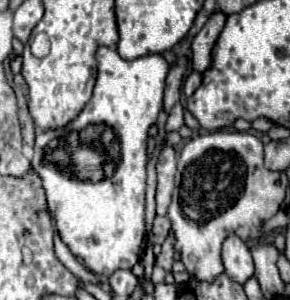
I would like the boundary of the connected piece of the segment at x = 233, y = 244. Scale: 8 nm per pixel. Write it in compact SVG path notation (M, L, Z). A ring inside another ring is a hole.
M230 232L230 236L222 244L222 262L224 262L226 274L240 284L244 284L255 272L248 246L234 232Z

